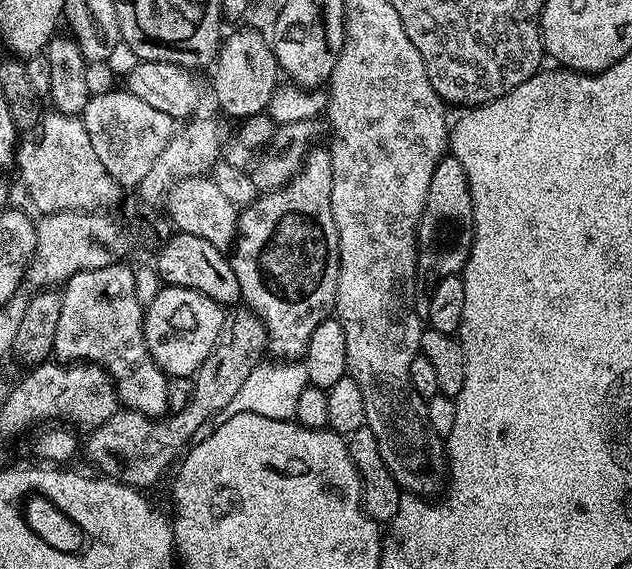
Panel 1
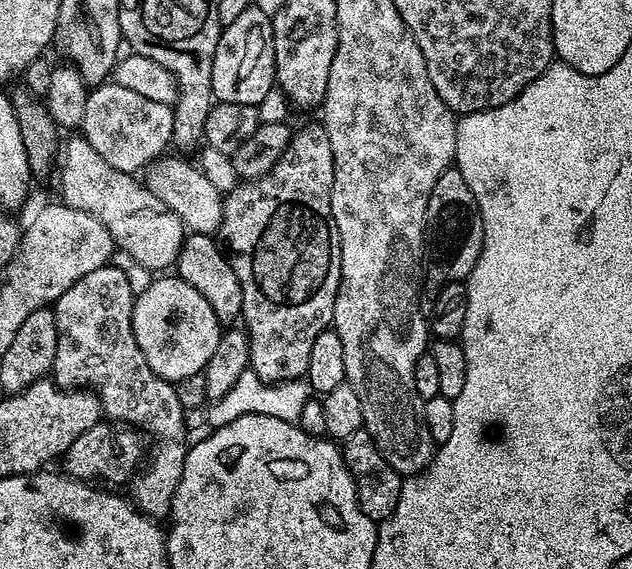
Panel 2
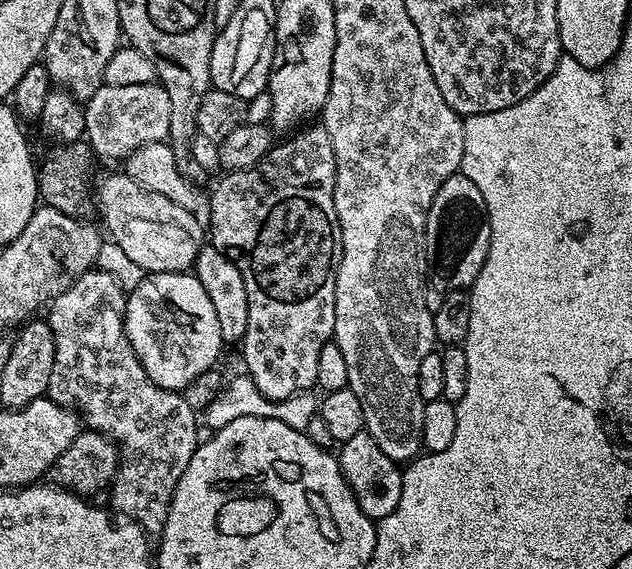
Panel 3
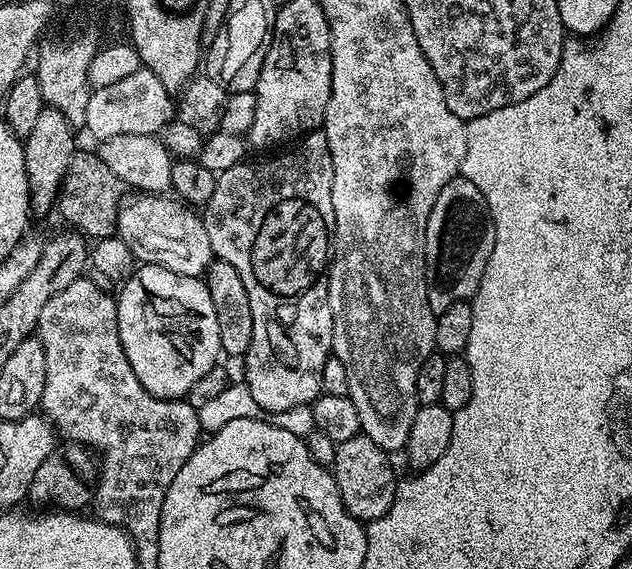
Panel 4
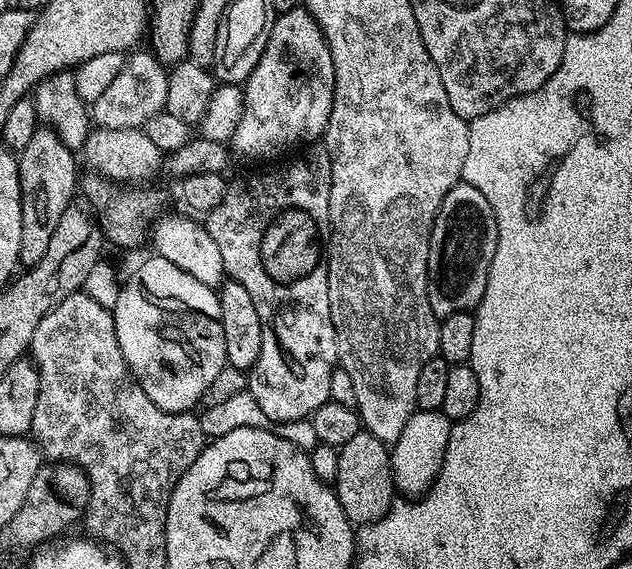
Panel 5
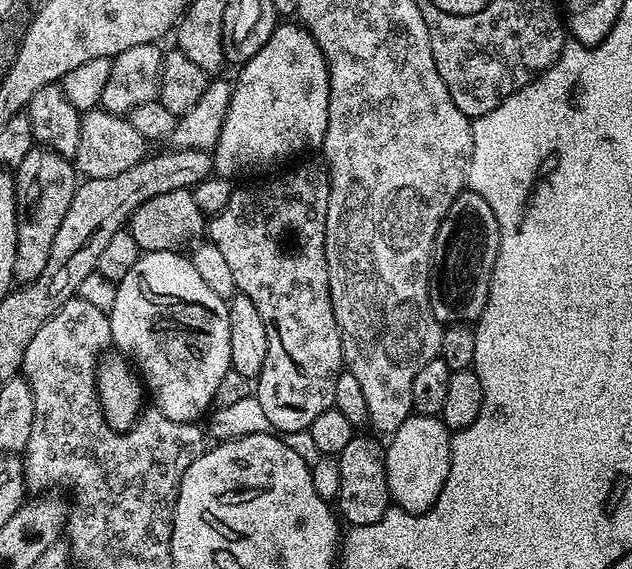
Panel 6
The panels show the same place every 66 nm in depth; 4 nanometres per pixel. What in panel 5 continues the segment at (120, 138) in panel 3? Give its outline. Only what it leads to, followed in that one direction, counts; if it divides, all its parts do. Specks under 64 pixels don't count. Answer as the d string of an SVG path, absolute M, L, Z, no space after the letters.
M150 50L133 51L126 59L122 73L110 82L109 89L90 108L93 123L106 129L130 129L147 125L148 120L165 109L168 72Z

